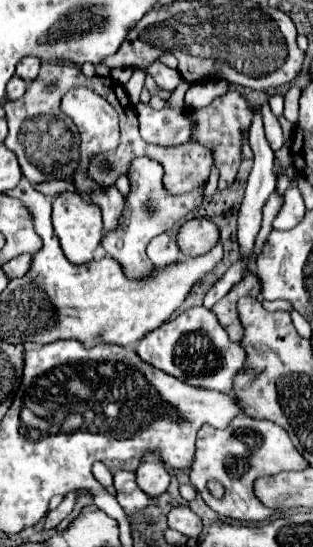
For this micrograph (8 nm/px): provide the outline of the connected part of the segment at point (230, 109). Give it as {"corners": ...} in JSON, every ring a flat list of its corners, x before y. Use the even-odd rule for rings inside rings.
{"corners":[[226,92,218,98,214,98,212,104,200,108,200,110,192,110,190,116,194,118,196,122,196,132,194,132,194,140,202,142,204,146,210,146,212,152,214,152,214,164,216,168,220,170,220,182,218,182,218,188,226,188,234,182,236,178,236,172,238,172,238,166,240,166,240,146,242,146,242,140,240,140,240,130,248,128,250,122,252,122,252,108,248,106,248,102,238,94,238,92]]}

